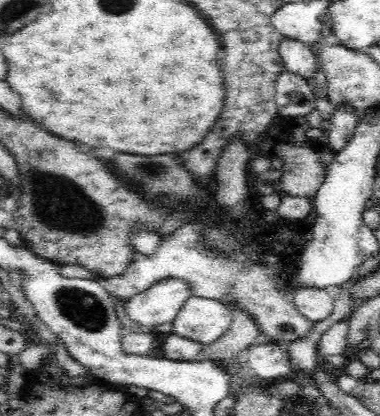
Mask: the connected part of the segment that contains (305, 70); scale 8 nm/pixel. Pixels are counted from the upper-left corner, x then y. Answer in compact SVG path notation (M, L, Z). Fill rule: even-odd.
M282 36L281 44L279 44L279 54L283 59L285 68L304 78L306 81L315 78L318 60L308 44L291 40L286 36Z

